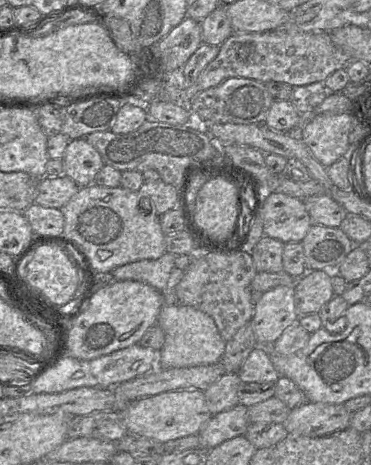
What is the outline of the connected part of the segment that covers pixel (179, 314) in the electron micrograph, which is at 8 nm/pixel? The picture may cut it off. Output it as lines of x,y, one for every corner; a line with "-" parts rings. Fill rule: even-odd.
163,304
157,325
164,332
164,345
158,352
157,367
182,368
213,364
219,362
224,354
226,342
221,337
213,319
194,307

